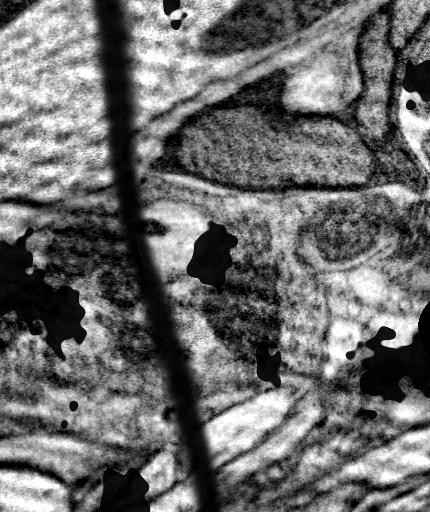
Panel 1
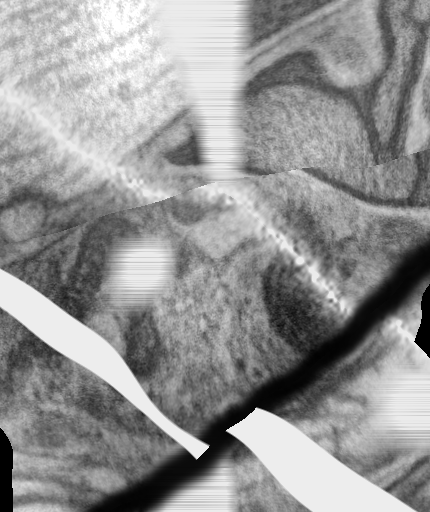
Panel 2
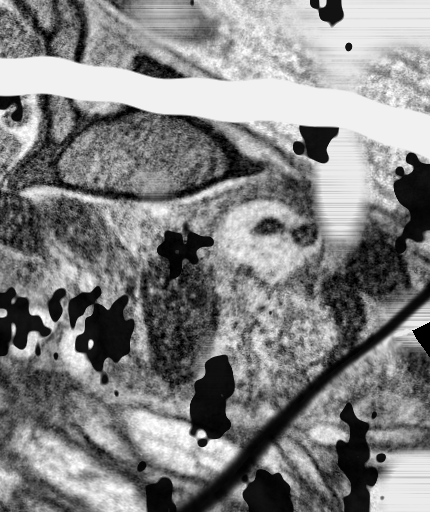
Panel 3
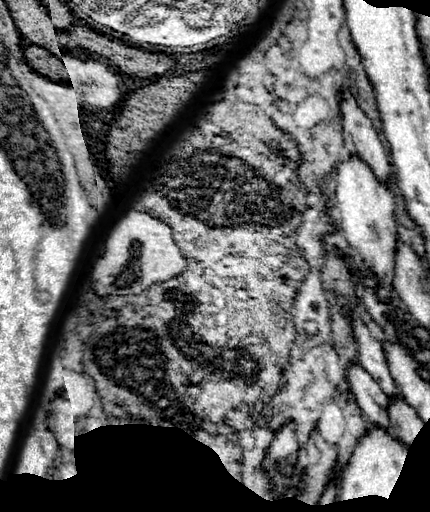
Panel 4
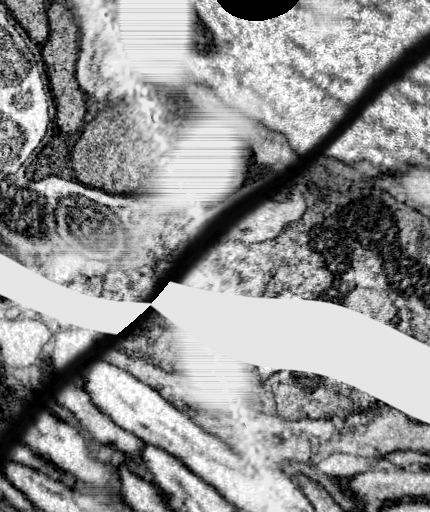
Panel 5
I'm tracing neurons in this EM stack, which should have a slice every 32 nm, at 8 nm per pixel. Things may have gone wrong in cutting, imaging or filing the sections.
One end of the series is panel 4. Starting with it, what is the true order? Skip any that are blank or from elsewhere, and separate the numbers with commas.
4, 2, 3, 5, 1

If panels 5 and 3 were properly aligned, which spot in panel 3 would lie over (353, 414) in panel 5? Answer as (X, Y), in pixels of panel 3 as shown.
(339, 390)

